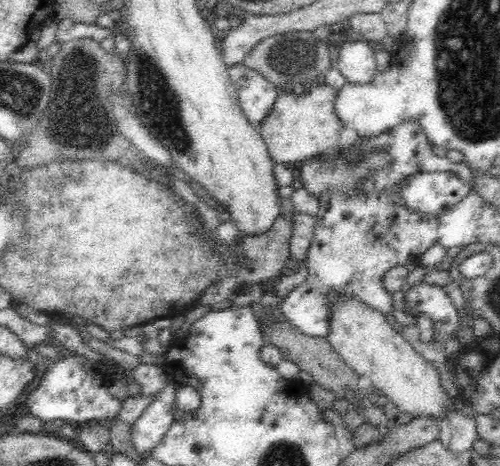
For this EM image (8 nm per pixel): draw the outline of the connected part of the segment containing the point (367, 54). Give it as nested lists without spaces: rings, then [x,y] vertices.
[[[351,38],[341,44],[336,67],[350,84],[370,83],[377,74],[375,47],[362,39]]]

